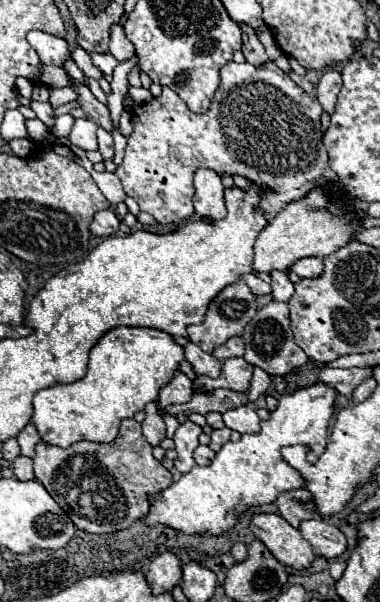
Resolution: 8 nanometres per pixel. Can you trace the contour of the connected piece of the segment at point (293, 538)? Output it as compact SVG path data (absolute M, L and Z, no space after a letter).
M253 513L249 527L283 565L293 569L307 569L313 563L313 547L303 539L299 529L291 527L281 515Z

